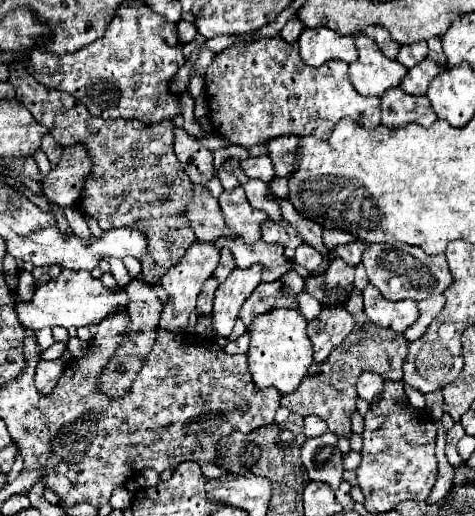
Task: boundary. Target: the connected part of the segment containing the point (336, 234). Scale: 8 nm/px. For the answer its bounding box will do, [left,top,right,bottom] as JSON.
[323,229,357,249]

